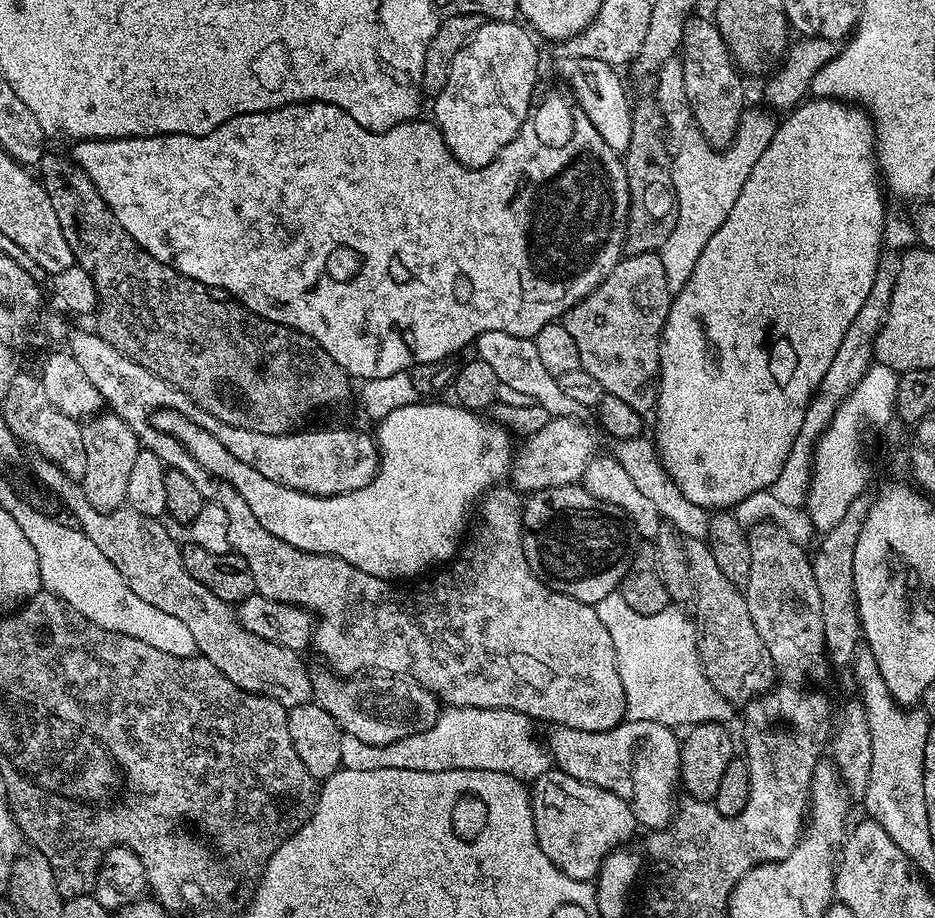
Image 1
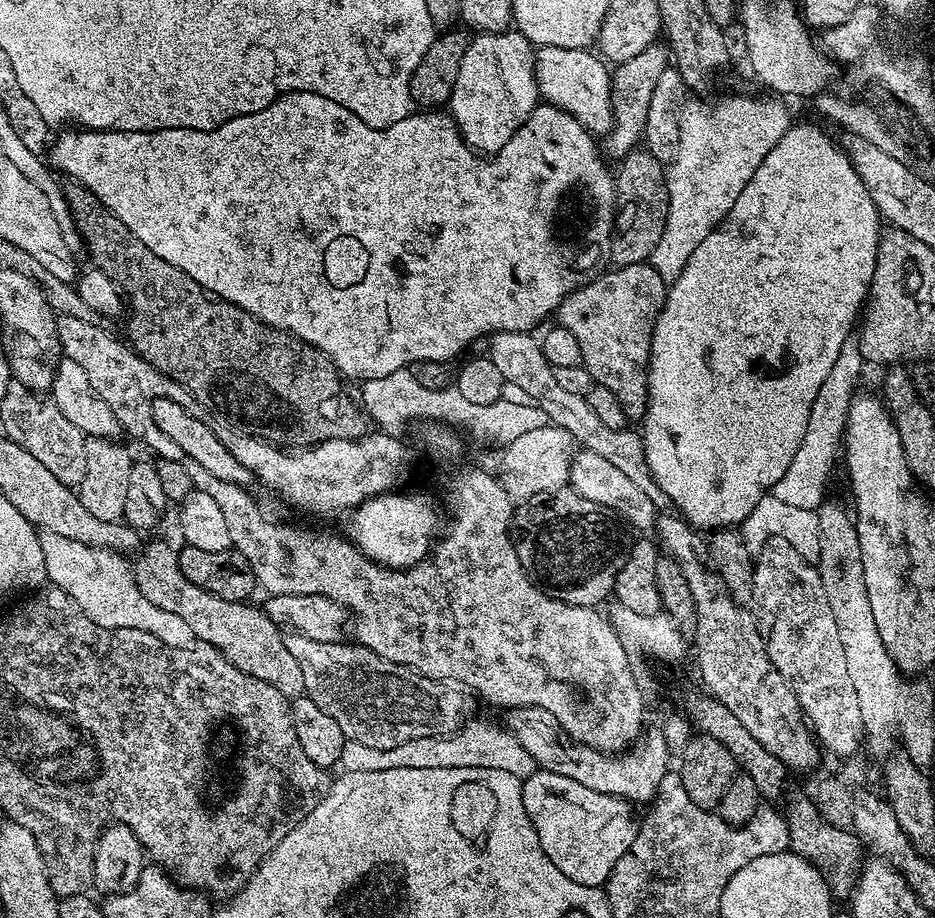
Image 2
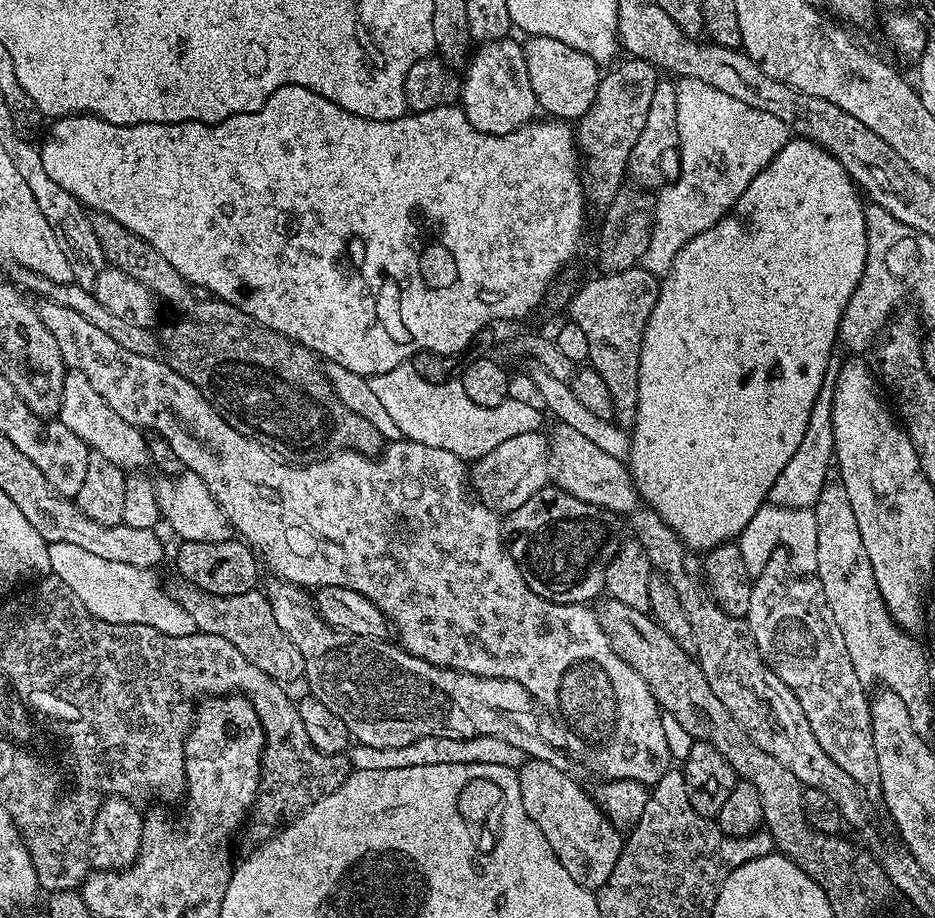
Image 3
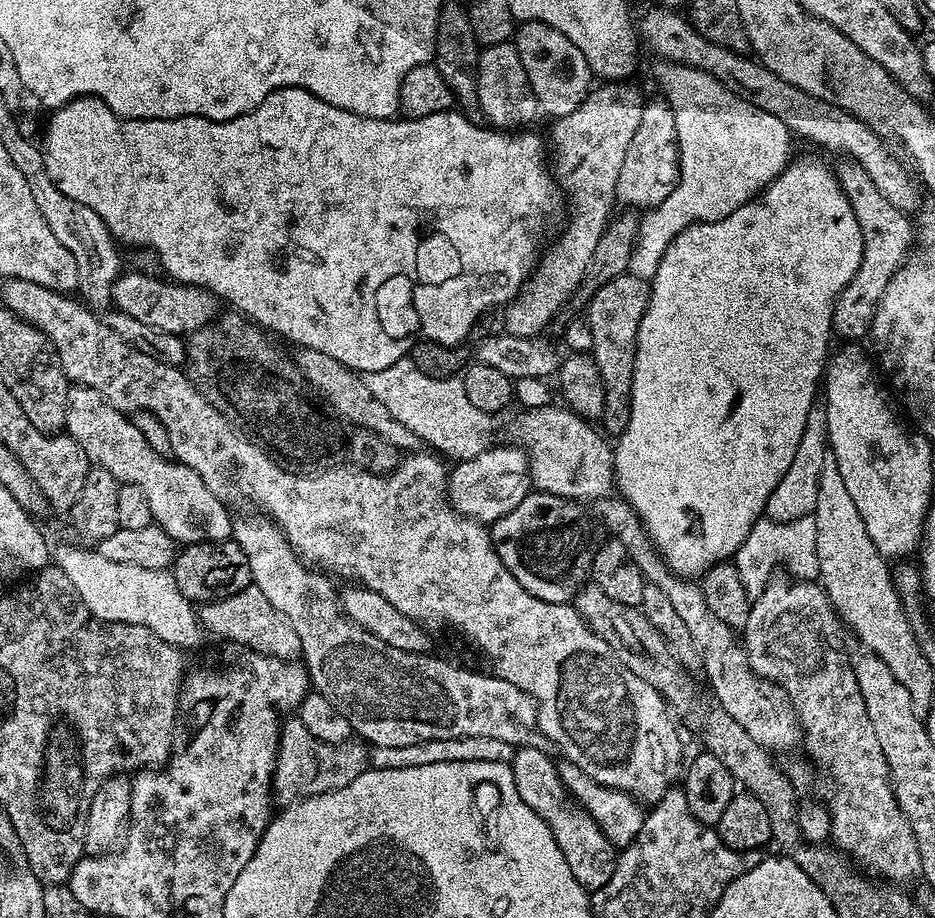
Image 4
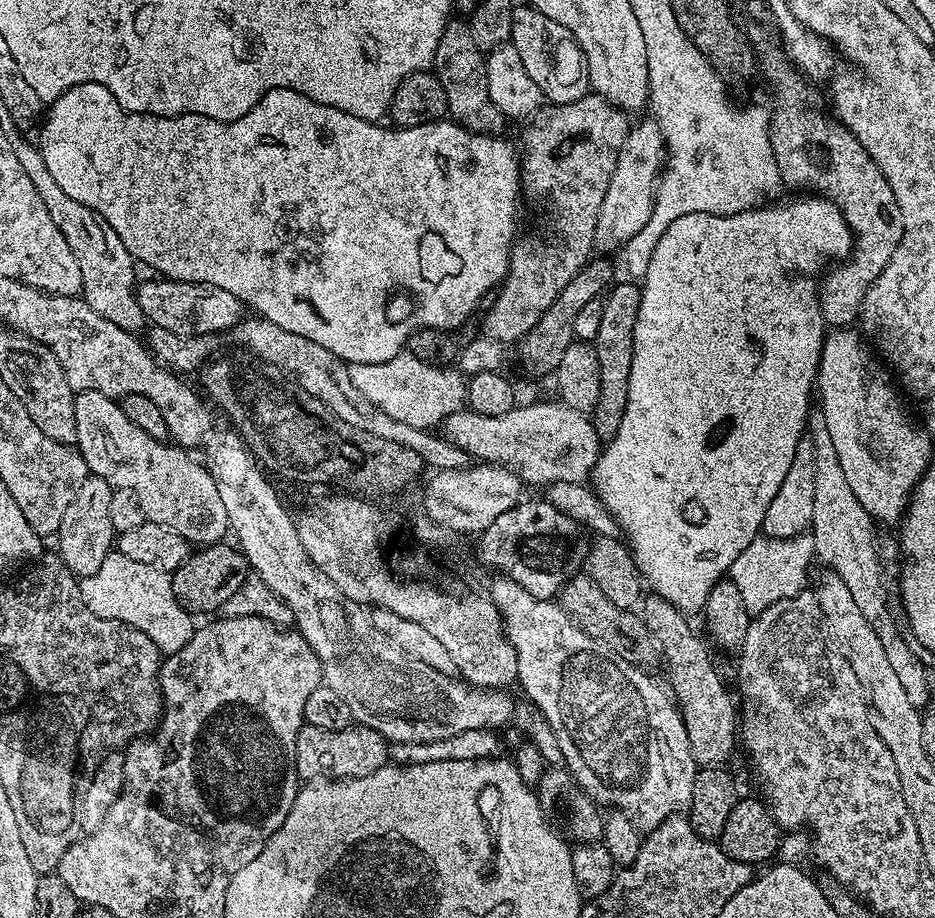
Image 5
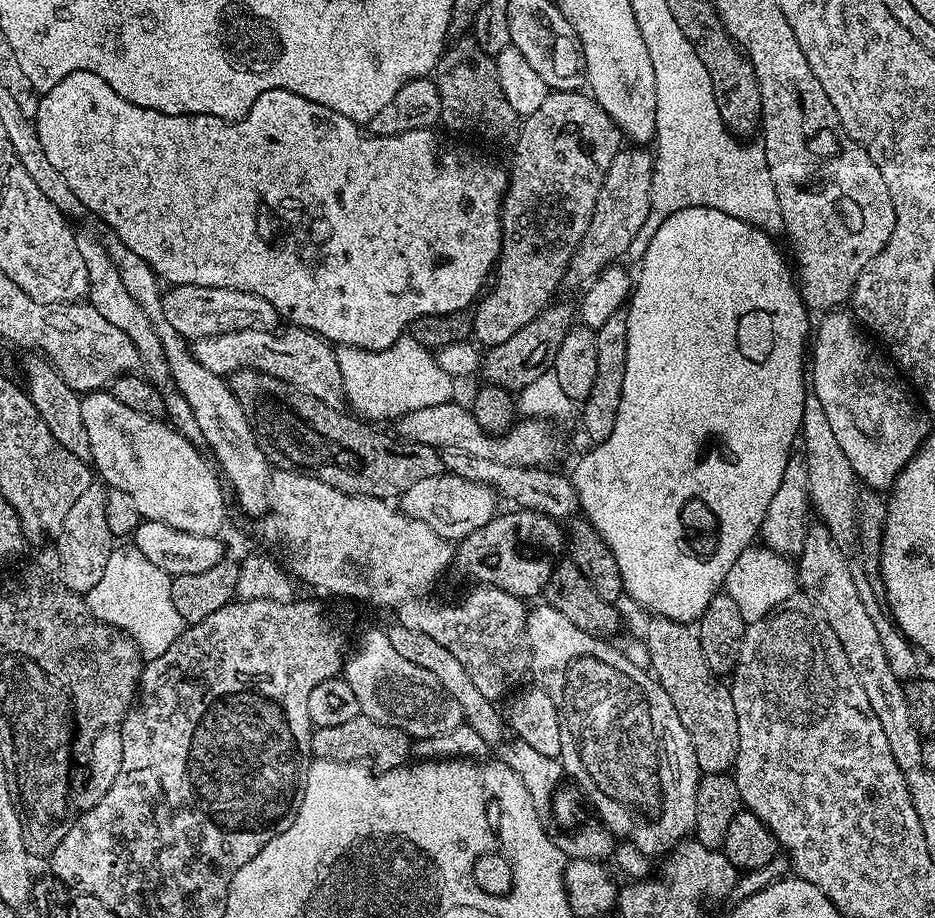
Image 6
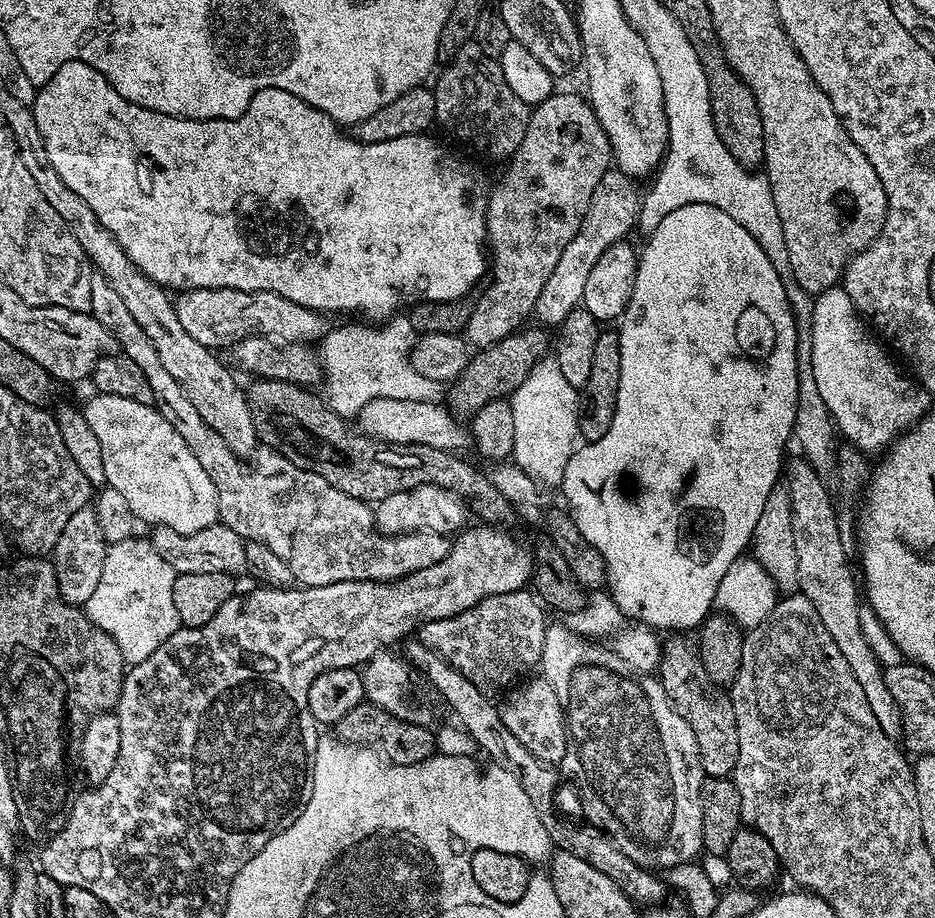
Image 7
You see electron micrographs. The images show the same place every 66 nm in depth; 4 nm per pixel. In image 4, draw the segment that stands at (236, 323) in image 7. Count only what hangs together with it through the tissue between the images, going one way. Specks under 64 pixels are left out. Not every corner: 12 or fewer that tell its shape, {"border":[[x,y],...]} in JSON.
{"border":[[125,271],[112,304],[183,337],[211,324],[207,288]]}

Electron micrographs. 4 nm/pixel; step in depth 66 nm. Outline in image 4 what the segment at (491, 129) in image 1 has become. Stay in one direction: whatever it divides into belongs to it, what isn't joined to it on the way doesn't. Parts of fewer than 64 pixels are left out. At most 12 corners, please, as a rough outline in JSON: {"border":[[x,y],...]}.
{"border":[[515,43],[490,44],[474,69],[476,104],[500,130],[538,116]]}

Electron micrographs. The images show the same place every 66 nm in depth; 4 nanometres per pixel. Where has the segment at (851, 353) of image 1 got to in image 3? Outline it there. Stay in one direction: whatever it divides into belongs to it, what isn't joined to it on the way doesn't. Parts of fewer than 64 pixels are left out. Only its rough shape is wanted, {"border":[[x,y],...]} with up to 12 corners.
{"border":[[835,367],[810,409],[806,435],[767,503],[811,508],[834,450]]}

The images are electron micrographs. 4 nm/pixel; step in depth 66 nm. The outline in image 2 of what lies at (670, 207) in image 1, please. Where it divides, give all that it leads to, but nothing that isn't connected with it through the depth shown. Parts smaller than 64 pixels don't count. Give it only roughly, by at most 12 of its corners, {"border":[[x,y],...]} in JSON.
{"border":[[657,153],[615,169],[613,265],[651,261],[666,230],[668,182]]}

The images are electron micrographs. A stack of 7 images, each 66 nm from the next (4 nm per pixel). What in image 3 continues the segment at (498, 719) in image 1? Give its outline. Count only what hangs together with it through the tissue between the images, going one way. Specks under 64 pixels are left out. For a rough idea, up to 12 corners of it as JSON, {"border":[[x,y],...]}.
{"border":[[493,736],[418,738],[410,746],[356,744],[350,764],[398,770],[439,764],[519,769],[526,757]]}

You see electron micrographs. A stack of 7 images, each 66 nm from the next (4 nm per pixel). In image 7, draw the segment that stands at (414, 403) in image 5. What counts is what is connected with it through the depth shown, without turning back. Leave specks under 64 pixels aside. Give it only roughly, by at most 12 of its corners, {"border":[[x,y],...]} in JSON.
{"border":[[408,315],[318,344],[322,395],[356,418],[378,398],[435,401]]}

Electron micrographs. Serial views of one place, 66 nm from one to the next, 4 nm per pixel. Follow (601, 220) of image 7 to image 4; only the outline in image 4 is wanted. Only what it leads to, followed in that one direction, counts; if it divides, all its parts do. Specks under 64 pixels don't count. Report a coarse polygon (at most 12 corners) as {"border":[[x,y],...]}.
{"border":[[649,99],[618,174],[617,201],[663,202],[680,178],[674,110]]}

